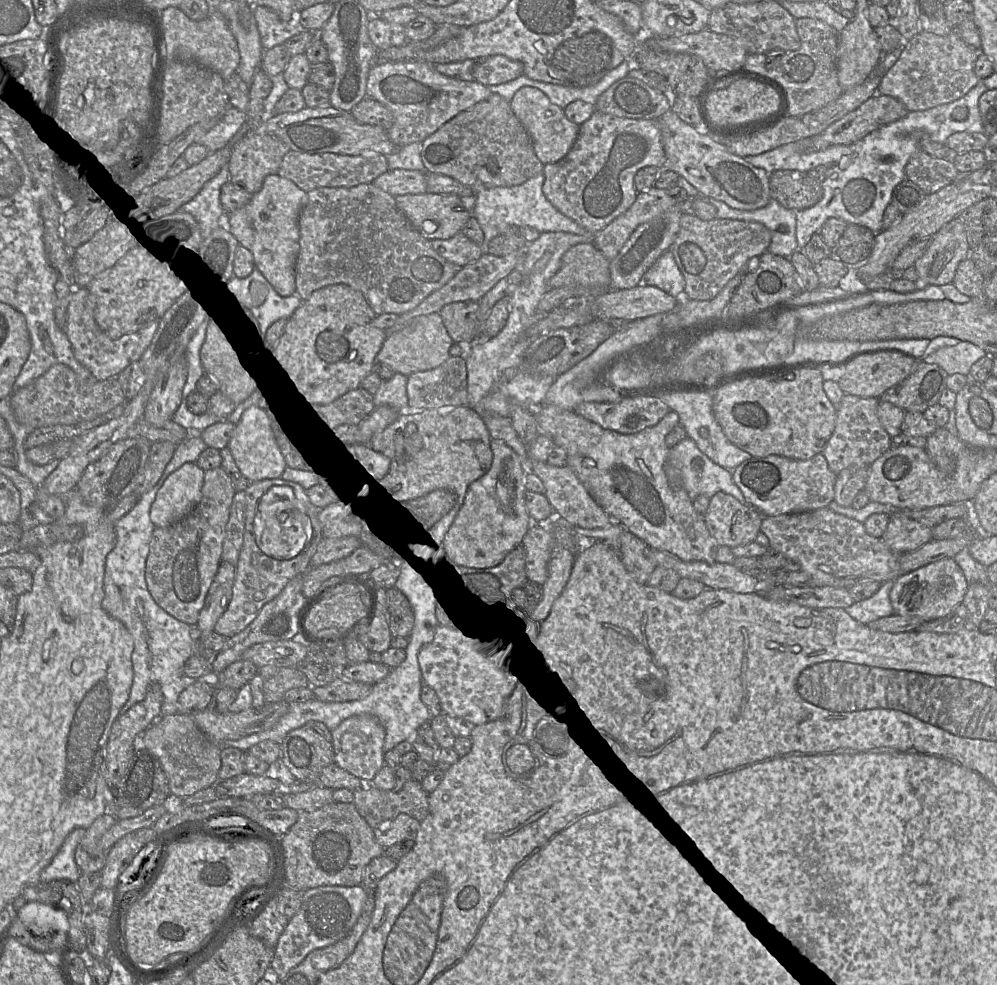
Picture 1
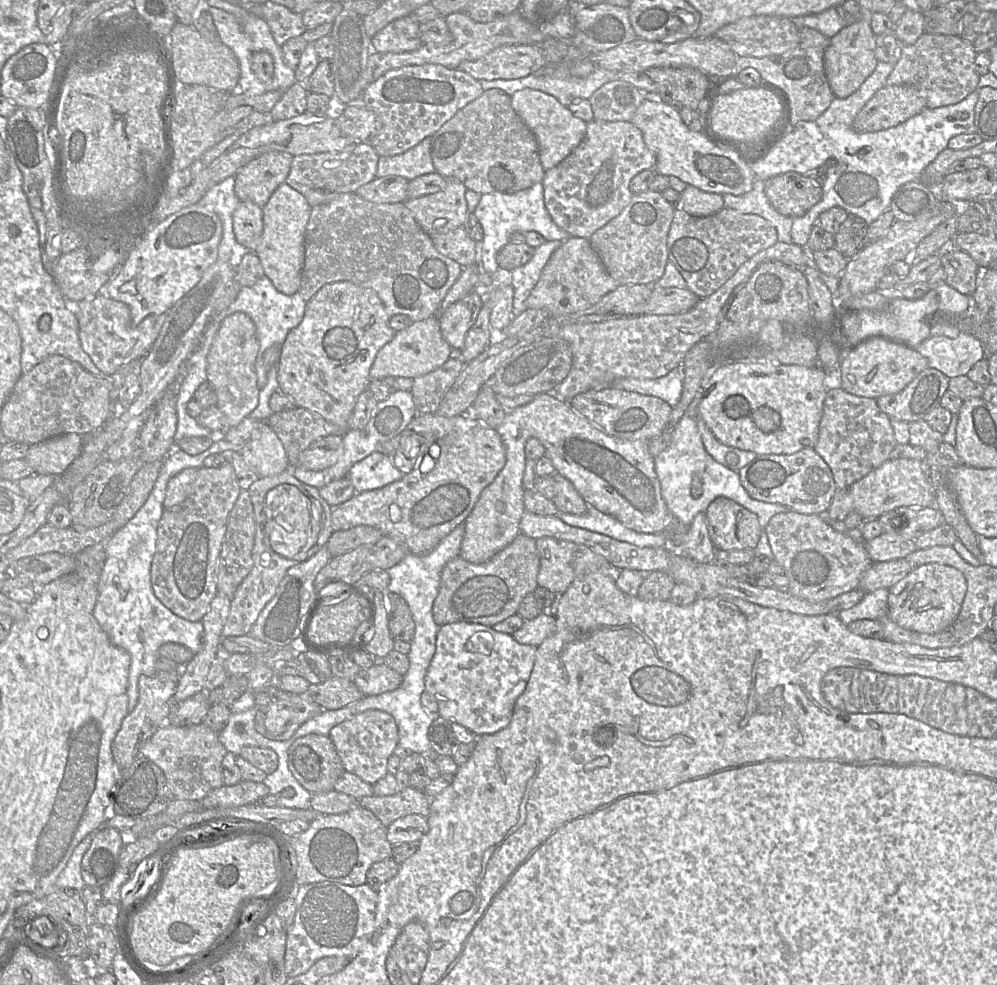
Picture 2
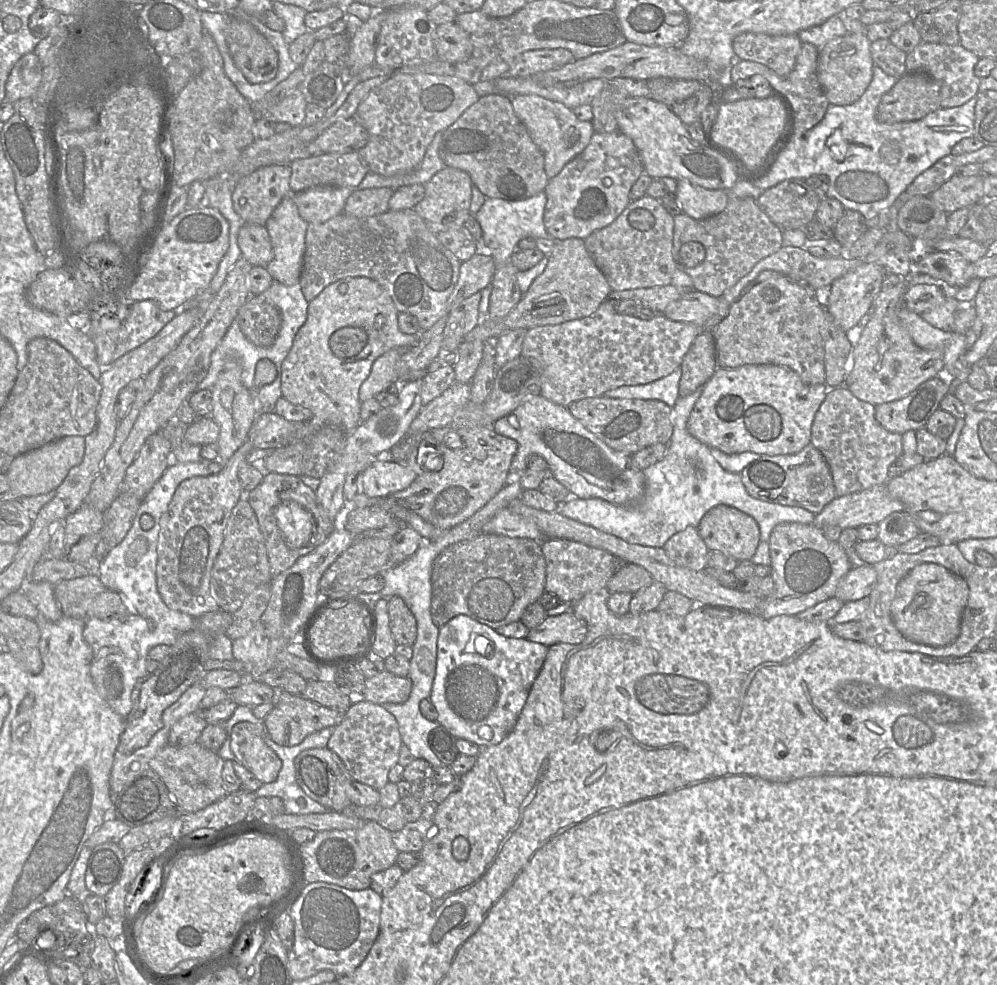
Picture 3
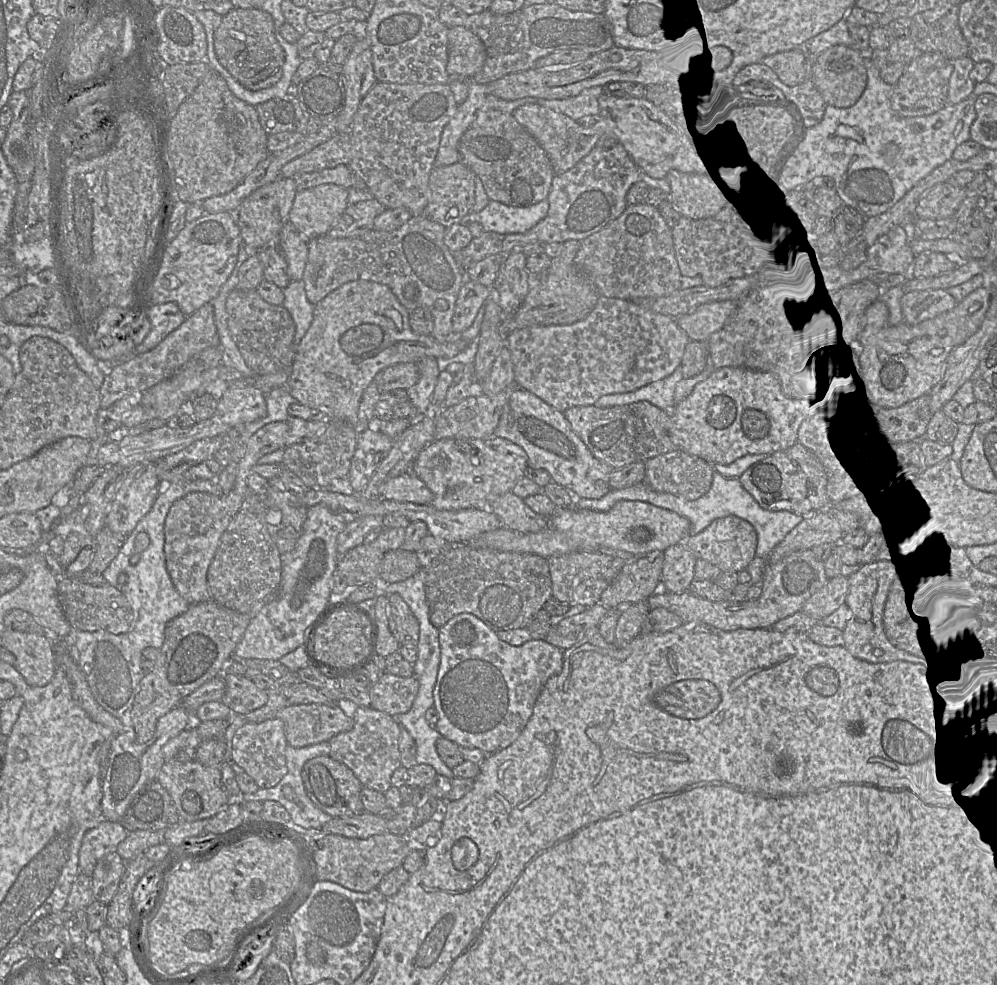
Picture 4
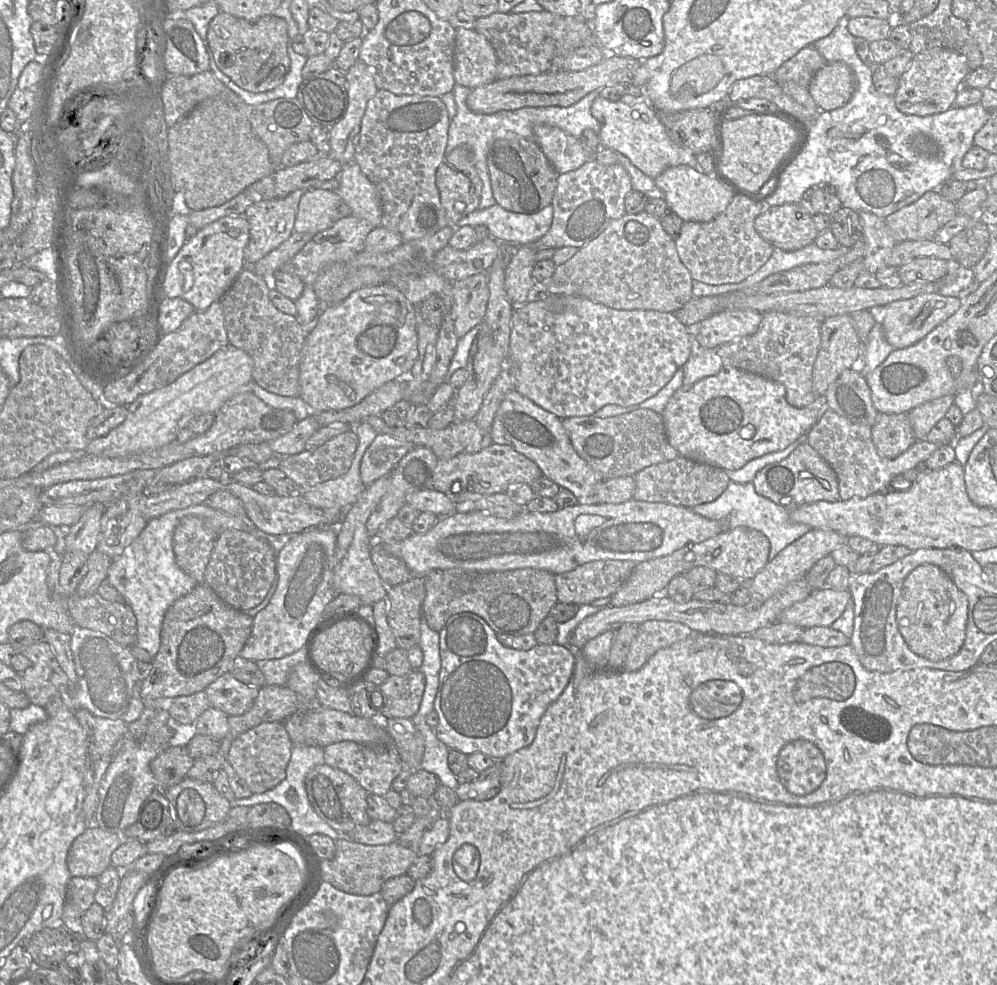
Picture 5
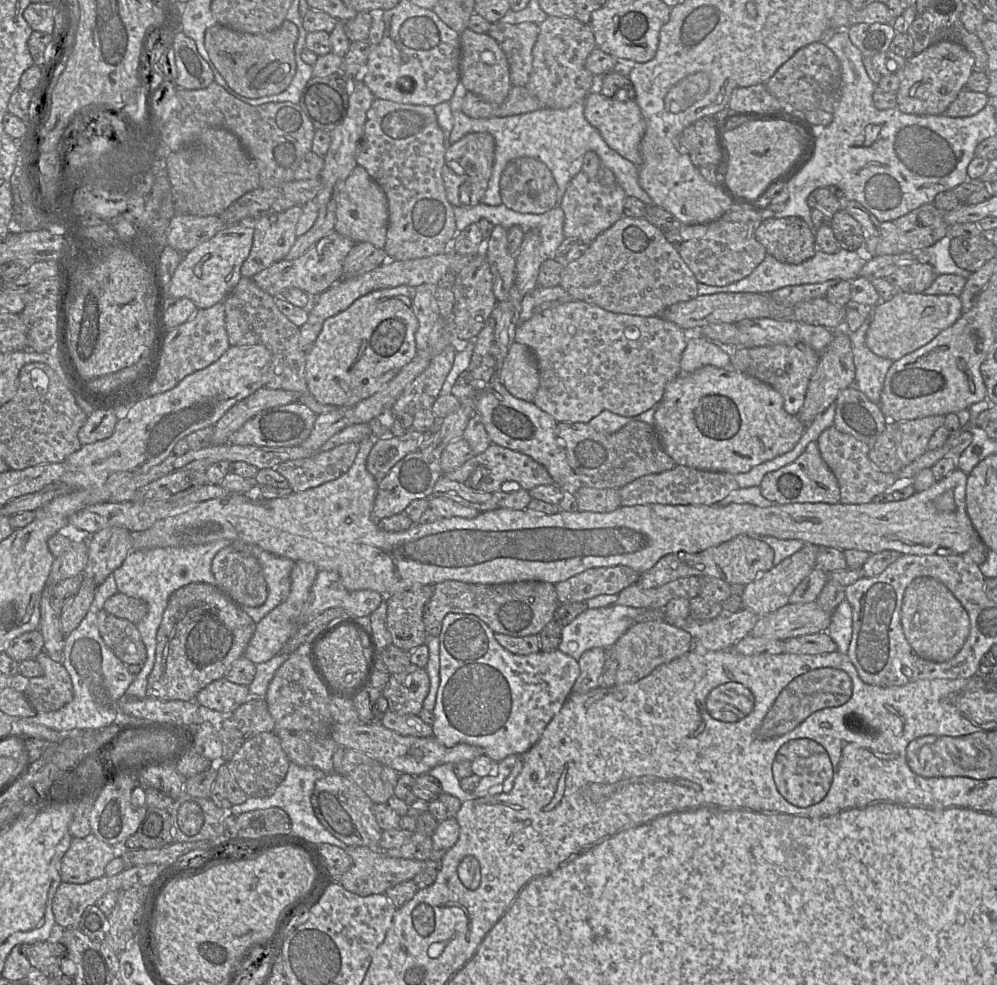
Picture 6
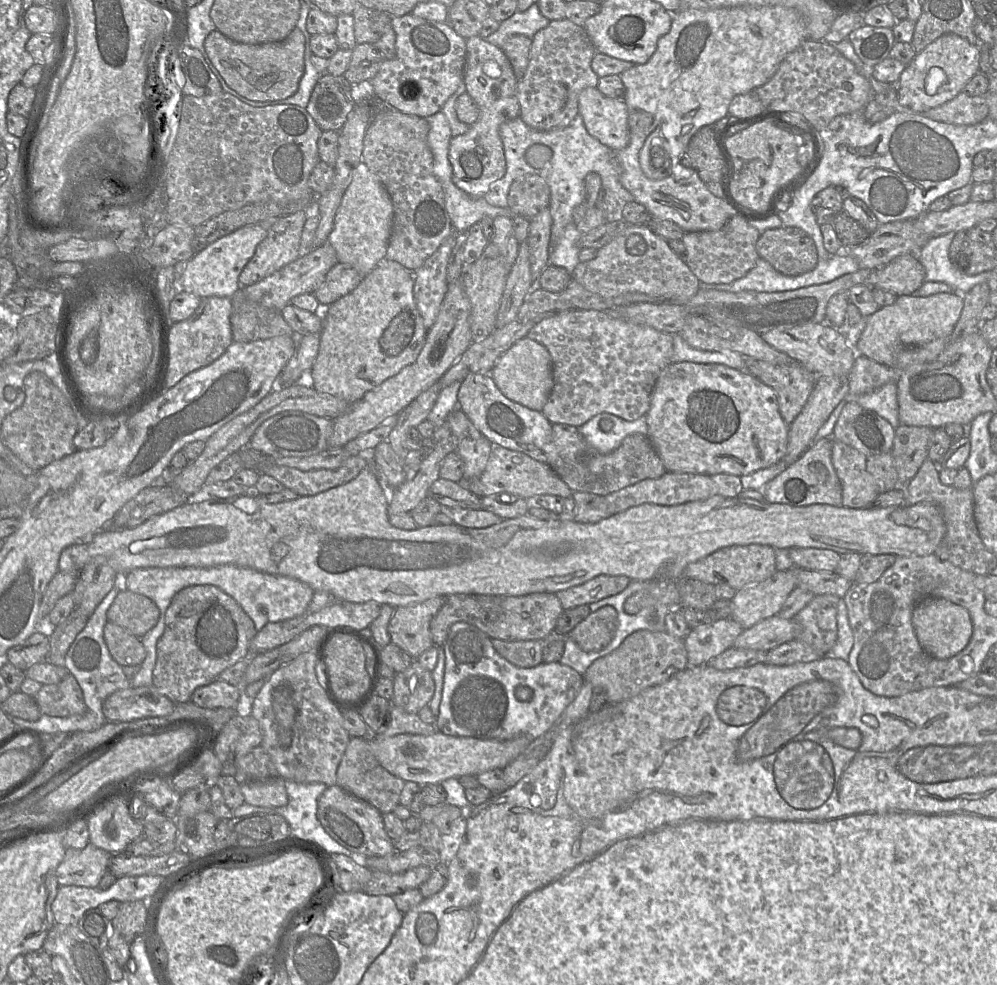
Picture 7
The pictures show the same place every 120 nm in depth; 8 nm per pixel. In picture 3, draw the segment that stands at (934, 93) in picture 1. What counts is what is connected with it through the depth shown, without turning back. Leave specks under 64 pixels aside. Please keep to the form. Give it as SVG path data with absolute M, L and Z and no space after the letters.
M921 41L906 56L907 73L923 72L941 86L941 108L952 108L965 104L977 96L981 78L974 73L980 58L973 52L959 45L946 45Z

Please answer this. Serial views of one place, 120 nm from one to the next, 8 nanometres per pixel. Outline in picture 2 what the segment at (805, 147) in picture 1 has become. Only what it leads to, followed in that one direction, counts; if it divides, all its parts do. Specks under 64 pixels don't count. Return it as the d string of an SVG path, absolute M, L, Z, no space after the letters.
M907 85L885 86L859 111L852 129L869 133L895 127L927 108L926 92Z

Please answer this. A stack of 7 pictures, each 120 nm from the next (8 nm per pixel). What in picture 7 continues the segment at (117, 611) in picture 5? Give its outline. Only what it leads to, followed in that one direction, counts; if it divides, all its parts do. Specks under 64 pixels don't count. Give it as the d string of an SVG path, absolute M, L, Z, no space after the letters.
M111 622L105 624L103 634L111 657L120 666L141 666L146 650L138 637Z

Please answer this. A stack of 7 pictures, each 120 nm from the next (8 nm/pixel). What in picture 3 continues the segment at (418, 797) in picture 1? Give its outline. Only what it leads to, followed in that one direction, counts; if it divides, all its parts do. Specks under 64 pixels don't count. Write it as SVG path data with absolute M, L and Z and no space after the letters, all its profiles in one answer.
M415 797L400 798L394 806L381 810L377 822L389 831L397 832L408 823L420 819L424 810L424 805Z

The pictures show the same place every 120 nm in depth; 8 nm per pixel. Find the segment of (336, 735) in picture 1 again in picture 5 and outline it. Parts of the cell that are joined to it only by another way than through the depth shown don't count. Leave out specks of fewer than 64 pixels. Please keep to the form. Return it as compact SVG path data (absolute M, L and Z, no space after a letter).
M340 741L323 748L325 763L340 769L356 779L368 792L384 796L391 789L392 781L403 770L403 762L394 743L360 744L354 741Z

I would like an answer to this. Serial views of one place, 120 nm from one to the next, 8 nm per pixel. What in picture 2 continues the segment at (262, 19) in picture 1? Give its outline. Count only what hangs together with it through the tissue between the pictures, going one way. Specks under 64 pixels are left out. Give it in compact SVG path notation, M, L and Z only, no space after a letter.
M267 1L262 4L262 11L263 19L280 47L289 39L302 36L306 31L302 16L283 5Z

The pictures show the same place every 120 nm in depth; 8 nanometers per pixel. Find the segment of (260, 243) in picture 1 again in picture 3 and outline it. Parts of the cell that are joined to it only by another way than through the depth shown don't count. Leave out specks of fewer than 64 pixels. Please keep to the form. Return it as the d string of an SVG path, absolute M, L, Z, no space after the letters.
M292 194L282 199L266 221L265 228L268 231L273 249L273 258L267 264L266 270L274 280L283 285L291 286L299 282L303 266L307 226L307 222L298 213Z

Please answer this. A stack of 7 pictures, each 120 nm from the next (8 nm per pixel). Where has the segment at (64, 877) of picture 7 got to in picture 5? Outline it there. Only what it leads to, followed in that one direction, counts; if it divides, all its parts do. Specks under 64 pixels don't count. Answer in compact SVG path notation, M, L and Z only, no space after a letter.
M89 824L68 850L67 867L71 876L97 878L111 865L112 853L122 842L122 834Z

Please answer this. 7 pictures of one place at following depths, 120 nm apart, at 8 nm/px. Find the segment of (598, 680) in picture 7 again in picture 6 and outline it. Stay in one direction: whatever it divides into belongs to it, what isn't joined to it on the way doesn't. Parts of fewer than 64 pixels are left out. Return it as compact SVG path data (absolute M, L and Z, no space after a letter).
M663 620L639 621L629 628L609 649L606 655L613 655L618 662L616 685L635 683L649 675L658 666L668 663L694 648L695 635L685 627L670 625Z

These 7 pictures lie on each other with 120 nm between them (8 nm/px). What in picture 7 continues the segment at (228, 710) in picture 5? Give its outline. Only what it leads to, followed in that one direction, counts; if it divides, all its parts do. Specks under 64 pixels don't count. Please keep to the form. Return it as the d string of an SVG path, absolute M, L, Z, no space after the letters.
M217 679L195 689L190 701L202 708L234 708L240 699L241 689Z

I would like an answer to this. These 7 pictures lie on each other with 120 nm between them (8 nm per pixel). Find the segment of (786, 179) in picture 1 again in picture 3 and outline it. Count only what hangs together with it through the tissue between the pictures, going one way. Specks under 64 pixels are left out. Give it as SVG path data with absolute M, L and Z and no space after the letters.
M788 179L763 191L758 206L782 230L805 229L823 195L802 179Z

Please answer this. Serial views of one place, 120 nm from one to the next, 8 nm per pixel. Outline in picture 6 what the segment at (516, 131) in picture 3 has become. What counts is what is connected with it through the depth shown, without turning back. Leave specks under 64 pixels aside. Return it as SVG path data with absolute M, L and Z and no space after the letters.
M521 157L508 162L501 174L499 186L502 204L515 212L544 214L556 206L556 181L550 169L536 158Z

